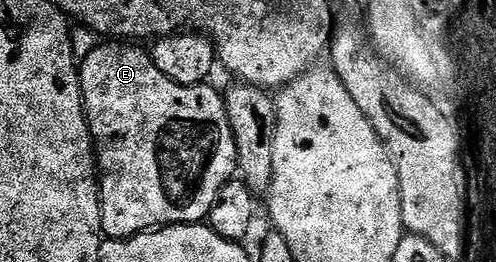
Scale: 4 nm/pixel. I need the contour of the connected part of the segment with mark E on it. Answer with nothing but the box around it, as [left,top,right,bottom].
[79,42,239,239]

